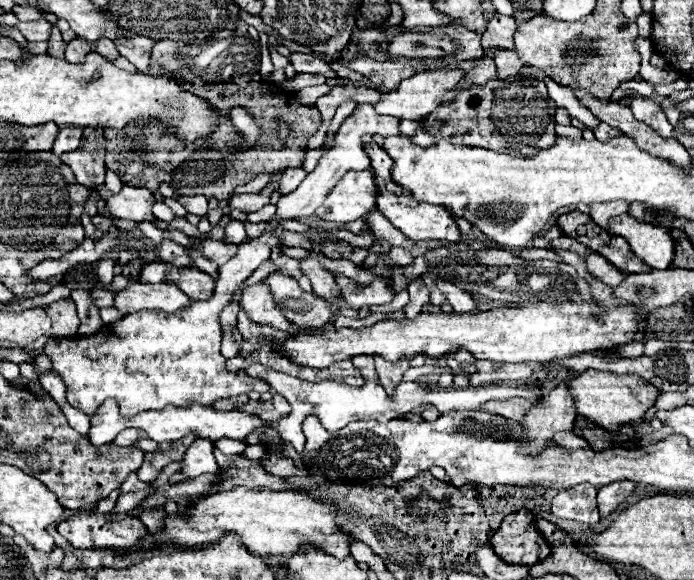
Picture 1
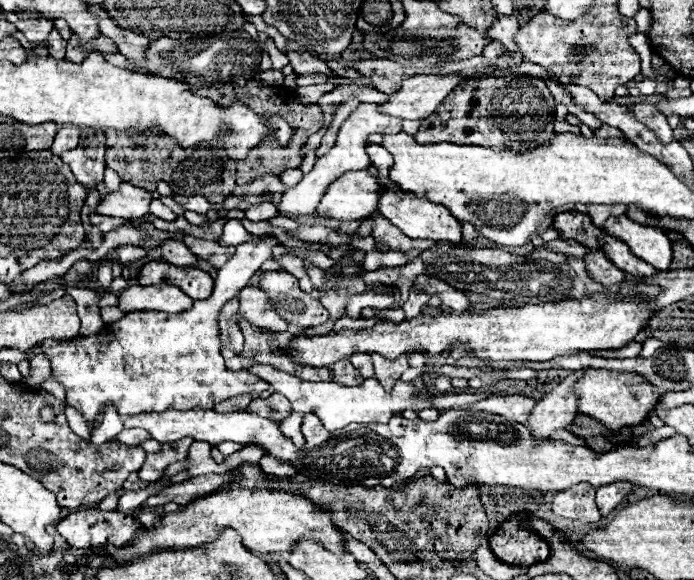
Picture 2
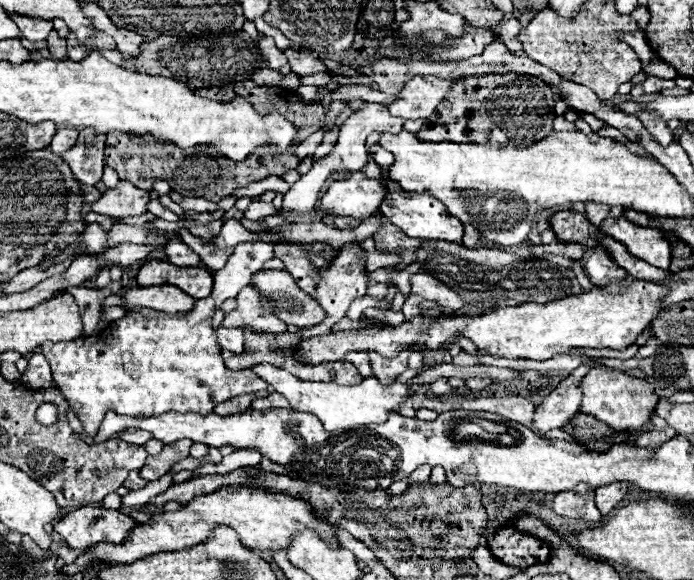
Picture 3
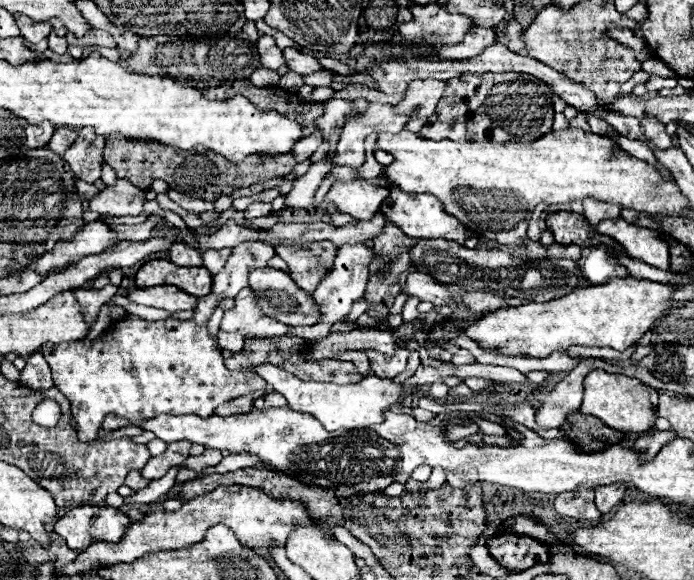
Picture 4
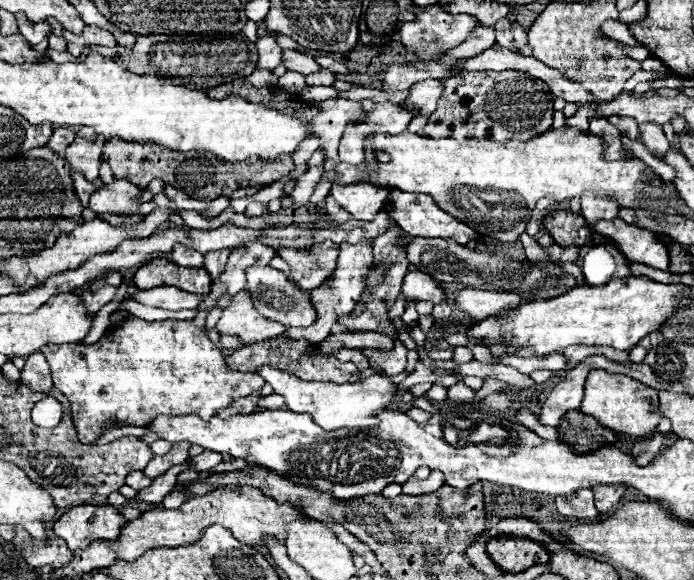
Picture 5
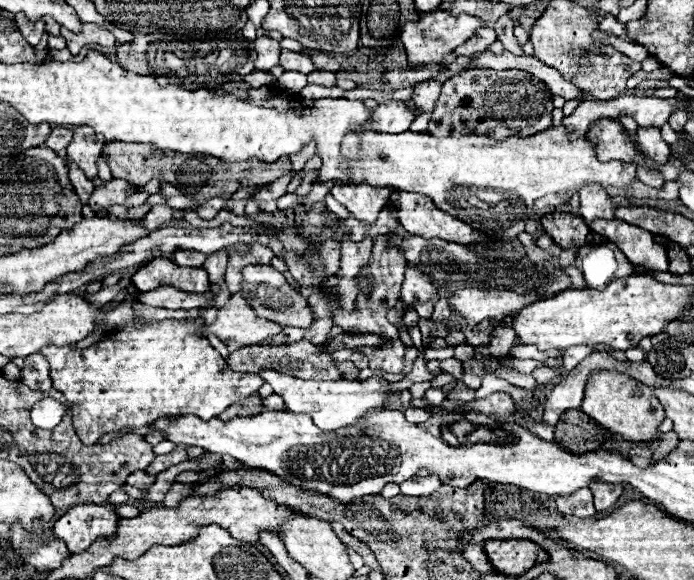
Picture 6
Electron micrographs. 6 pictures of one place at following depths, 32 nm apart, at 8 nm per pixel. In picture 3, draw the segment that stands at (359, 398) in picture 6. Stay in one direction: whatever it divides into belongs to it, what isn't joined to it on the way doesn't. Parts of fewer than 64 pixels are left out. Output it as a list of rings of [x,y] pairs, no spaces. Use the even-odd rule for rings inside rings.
[[[252,366],[252,372],[272,384],[272,388],[284,394],[294,412],[310,412],[320,418],[328,432],[350,428],[350,426],[366,426],[366,424],[380,424],[388,420],[388,414],[406,406],[412,398],[412,386],[394,382],[392,386],[382,386],[378,378],[364,378],[362,384],[356,386],[340,386],[336,382],[304,382],[280,368],[274,366]]]

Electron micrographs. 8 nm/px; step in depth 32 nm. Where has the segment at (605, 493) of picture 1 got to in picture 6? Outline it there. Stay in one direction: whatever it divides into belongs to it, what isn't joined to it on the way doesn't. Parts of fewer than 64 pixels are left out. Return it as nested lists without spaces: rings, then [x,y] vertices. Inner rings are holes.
[[[594,482],[590,484],[590,490],[594,494],[594,506],[598,512],[608,510],[610,506],[614,506],[618,502],[618,498],[622,496],[624,486],[612,486],[612,484],[604,484],[604,482]]]

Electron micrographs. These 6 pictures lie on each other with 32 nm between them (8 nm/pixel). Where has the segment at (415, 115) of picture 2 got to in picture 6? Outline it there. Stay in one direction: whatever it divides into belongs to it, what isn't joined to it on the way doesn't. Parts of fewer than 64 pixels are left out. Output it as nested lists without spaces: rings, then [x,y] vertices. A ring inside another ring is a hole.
[[[436,80],[420,82],[420,84],[414,86],[414,94],[412,94],[412,98],[410,98],[406,104],[408,104],[416,114],[432,112],[432,110],[436,108],[440,90],[442,90],[442,84],[436,82]]]

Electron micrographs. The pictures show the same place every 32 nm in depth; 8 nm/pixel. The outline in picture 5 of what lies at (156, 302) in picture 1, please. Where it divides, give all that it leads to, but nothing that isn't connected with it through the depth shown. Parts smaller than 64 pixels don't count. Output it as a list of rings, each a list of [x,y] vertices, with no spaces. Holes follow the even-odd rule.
[[[158,286],[156,290],[136,290],[134,294],[130,294],[130,298],[146,306],[156,306],[176,312],[176,310],[196,308],[204,296],[184,294],[184,290],[176,290],[174,286]]]

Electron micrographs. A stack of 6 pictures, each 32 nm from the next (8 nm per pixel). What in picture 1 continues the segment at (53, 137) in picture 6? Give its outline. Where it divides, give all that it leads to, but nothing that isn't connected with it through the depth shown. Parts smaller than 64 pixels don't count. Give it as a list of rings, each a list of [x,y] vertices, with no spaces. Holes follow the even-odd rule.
[[[62,128],[56,136],[56,142],[52,146],[52,152],[56,156],[64,152],[72,152],[80,148],[80,138],[82,138],[82,128]]]

